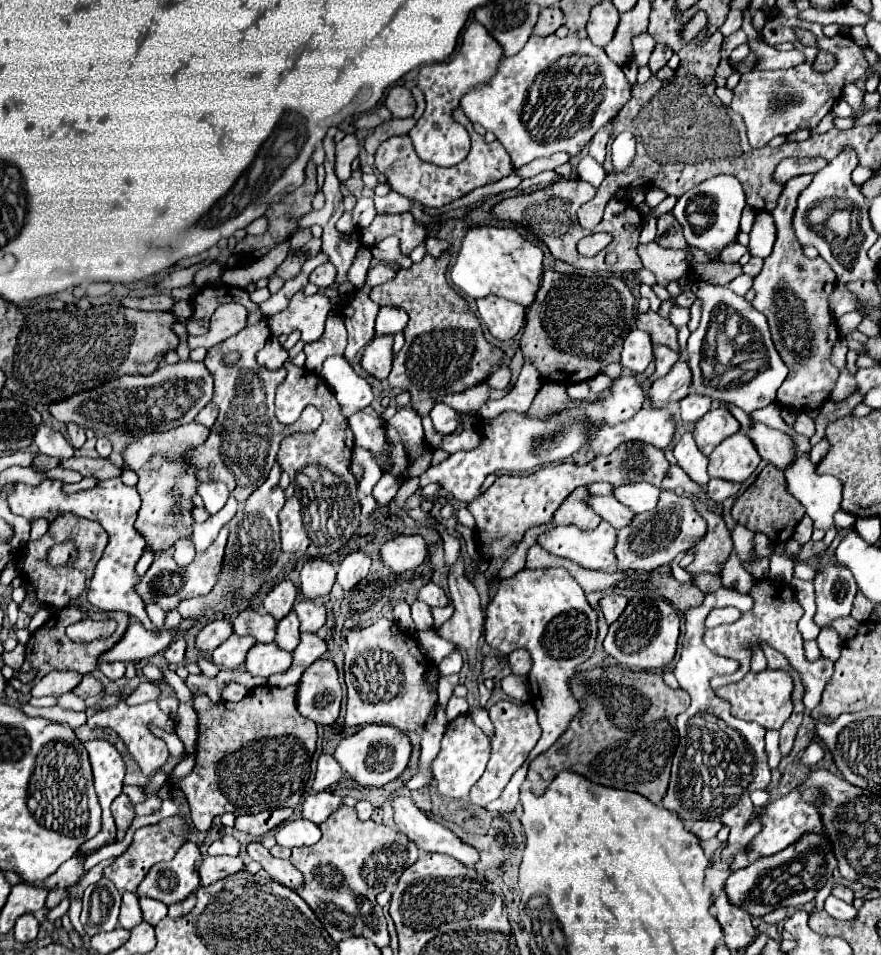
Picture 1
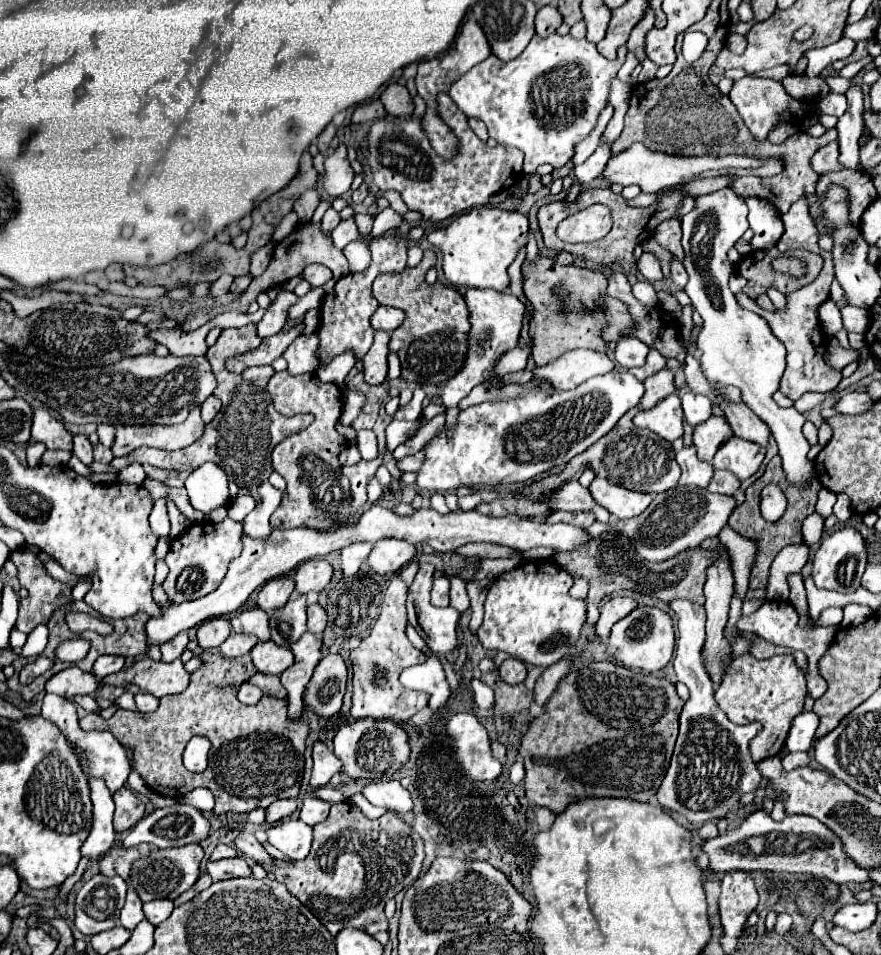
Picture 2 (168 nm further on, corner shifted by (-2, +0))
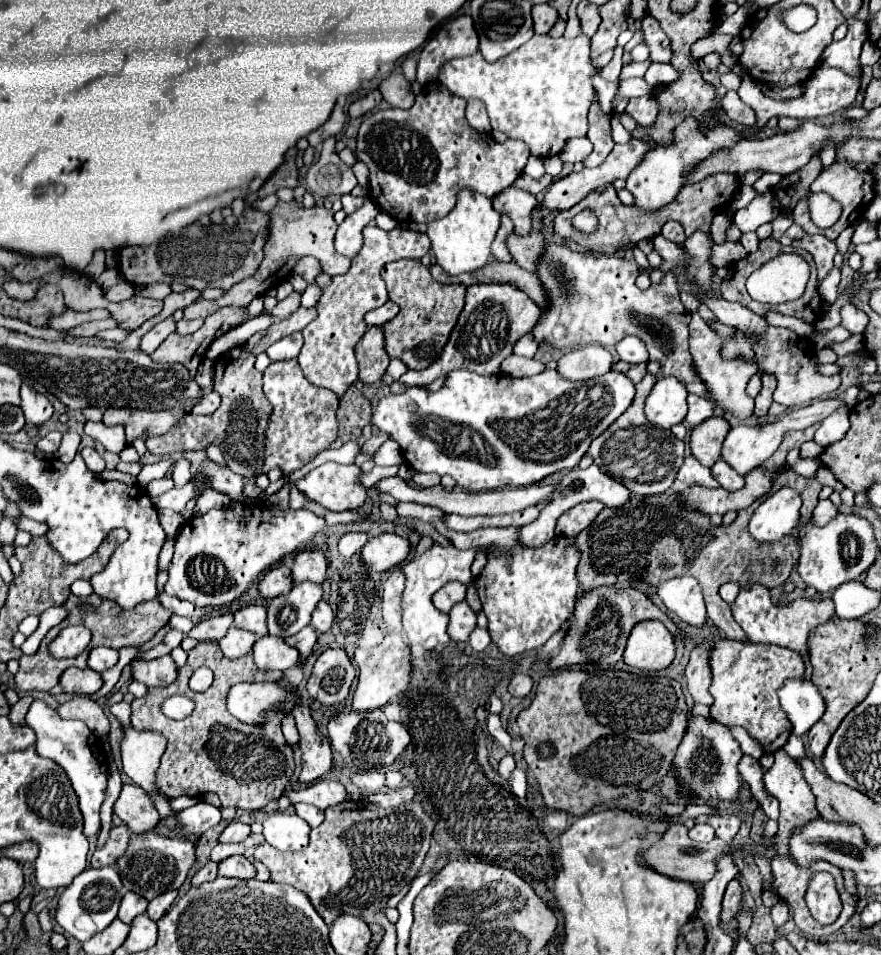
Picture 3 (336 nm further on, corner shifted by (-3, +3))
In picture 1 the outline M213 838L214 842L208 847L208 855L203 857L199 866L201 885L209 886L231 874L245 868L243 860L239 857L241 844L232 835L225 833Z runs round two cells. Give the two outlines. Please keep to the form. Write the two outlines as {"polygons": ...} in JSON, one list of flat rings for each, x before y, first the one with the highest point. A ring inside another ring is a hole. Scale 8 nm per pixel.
{"polygons":[[[225,833,226,836,221,837,223,834,213,838,214,842,211,844,211,846,208,847,208,855,209,856,220,856,220,855,226,855,226,856,239,856,241,844,240,842,233,837,232,835]],[[205,856,199,866,201,885,209,886,231,874,245,868,243,860,239,856]]]}

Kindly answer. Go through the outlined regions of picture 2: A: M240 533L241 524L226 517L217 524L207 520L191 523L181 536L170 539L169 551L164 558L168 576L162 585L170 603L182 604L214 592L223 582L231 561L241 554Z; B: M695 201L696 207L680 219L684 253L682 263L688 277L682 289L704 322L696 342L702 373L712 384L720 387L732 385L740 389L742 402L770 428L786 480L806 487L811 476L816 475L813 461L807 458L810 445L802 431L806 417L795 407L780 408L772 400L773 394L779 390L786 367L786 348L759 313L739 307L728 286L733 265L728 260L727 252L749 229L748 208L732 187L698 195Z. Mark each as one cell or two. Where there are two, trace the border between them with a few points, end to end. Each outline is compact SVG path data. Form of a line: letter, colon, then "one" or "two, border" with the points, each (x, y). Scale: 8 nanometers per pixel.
A: one
B: one

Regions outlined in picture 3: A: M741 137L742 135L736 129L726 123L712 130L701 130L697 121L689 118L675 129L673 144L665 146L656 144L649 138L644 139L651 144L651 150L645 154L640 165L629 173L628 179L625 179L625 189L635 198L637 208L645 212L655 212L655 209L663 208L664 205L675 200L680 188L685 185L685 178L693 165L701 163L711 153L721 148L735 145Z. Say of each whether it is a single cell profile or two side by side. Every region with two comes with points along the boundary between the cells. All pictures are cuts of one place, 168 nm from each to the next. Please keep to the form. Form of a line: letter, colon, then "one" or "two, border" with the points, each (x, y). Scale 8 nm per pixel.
A: one

